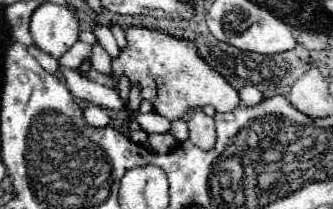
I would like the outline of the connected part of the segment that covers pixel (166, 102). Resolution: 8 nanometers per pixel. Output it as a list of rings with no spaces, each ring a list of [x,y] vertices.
[[[142,27],[126,29],[128,49],[114,59],[114,79],[120,75],[130,77],[132,83],[142,85],[142,97],[154,105],[154,111],[166,119],[184,117],[190,109],[214,105],[218,113],[232,111],[240,105],[236,89],[212,71],[198,55],[190,41],[174,39],[162,31],[146,31]]]

